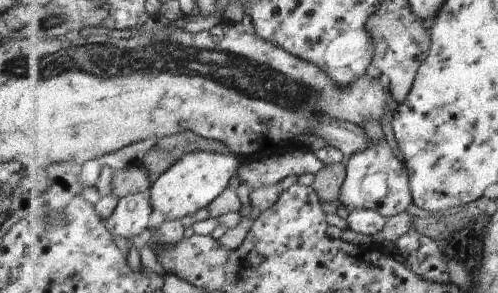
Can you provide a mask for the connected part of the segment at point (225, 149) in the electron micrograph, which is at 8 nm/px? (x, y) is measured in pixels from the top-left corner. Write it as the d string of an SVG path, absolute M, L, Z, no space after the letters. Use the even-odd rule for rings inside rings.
M185 131L162 138L145 155L142 162L149 168L151 184L182 156L193 151L229 153L230 148L224 142L202 137L193 131Z

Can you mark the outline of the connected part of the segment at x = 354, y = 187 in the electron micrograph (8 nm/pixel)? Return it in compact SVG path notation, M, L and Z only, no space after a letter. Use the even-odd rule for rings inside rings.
M373 121L363 125L363 128L370 138L370 148L354 154L347 160L346 179L336 204L345 206L349 214L361 209L371 209L390 219L405 212L409 204L414 202L411 178L407 176L405 168L385 141L381 123Z

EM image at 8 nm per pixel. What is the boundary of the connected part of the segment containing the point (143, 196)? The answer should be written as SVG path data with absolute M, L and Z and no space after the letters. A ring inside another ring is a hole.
M149 190L128 194L119 199L113 214L106 222L107 227L113 236L137 242L138 234L149 226L149 216L153 211Z

